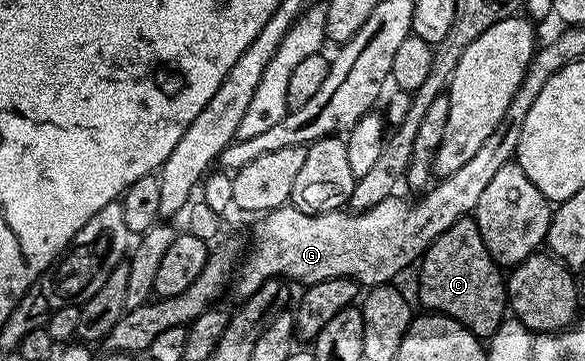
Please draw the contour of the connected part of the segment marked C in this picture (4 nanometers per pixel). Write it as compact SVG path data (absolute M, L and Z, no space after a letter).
M474 218L462 219L445 229L423 255L419 269L419 299L428 312L448 315L480 337L494 335L509 307L505 275L485 249Z

